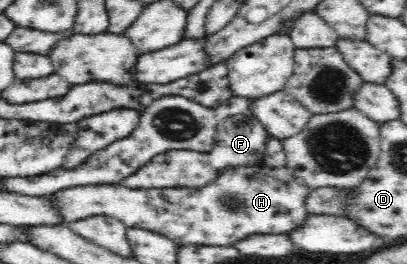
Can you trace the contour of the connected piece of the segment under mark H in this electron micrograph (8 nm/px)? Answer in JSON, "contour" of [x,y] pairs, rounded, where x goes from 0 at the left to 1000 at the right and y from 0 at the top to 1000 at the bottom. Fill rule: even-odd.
{"contour":[[[641,617],[558,636],[526,689],[489,716],[437,708],[346,723],[302,701],[204,701],[155,716],[155,731],[135,731],[125,754],[160,852],[224,814],[268,814],[302,837],[312,860],[400,883],[435,928],[572,928],[612,890],[705,886],[744,852],[759,811],[749,788],[759,727],[762,716],[720,667],[715,636],[703,625],[666,636]]]}

